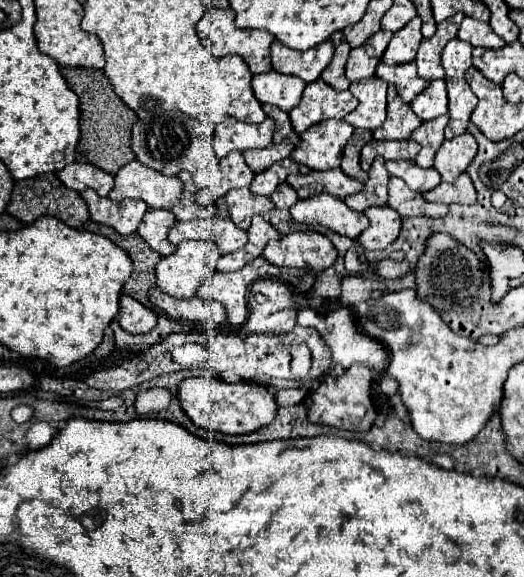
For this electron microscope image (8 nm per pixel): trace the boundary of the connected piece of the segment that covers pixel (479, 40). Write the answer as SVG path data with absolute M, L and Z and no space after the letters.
M465 17L461 27L459 27L459 33L457 33L459 39L471 43L473 47L487 47L487 49L501 49L505 45L505 41L493 33L493 29L489 27L489 23L483 23L483 21L477 21L477 19L471 19L471 17Z

